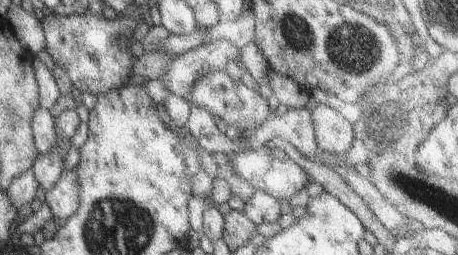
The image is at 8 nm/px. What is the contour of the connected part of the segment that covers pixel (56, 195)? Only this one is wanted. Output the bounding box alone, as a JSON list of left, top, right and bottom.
[44,169,79,219]

